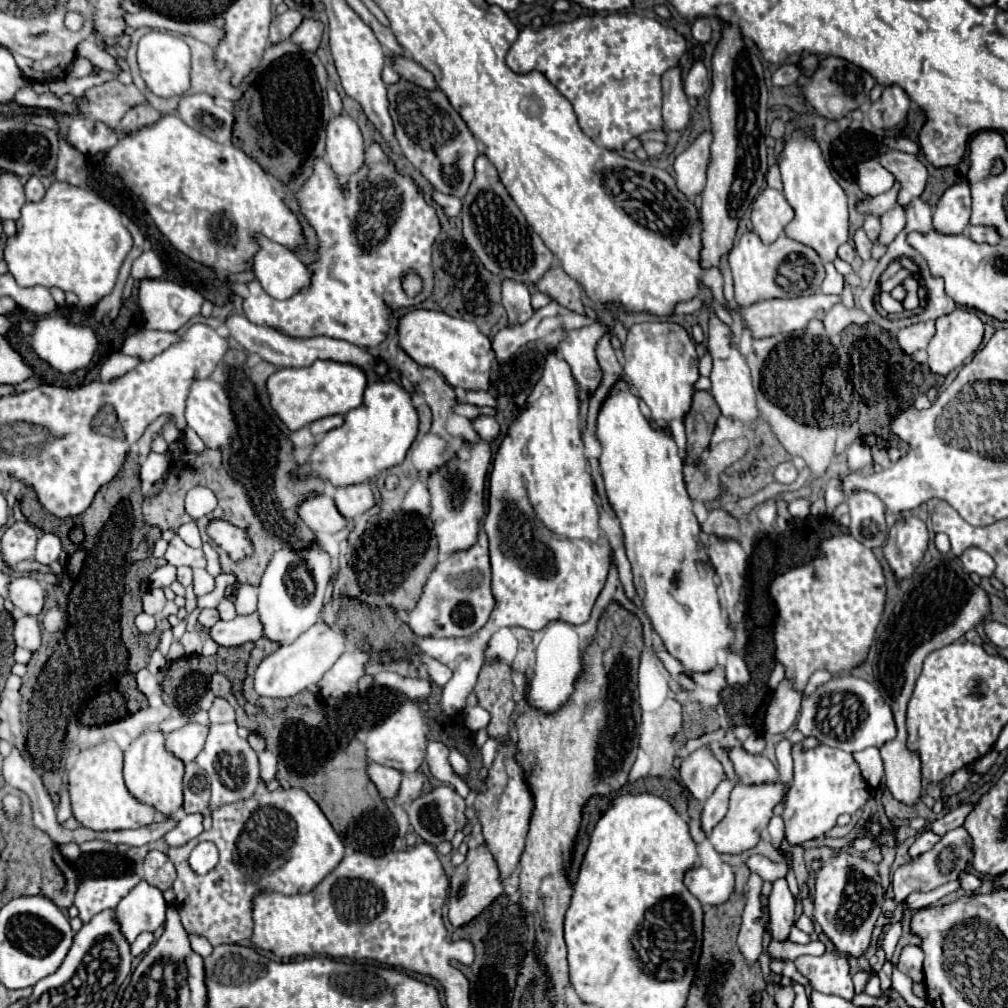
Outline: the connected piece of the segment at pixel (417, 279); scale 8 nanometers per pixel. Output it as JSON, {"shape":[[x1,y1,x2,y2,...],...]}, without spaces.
{"shape":[[407,272,407,276,403,276,403,290,407,292,407,296,417,296,423,288,423,280,417,272]]}

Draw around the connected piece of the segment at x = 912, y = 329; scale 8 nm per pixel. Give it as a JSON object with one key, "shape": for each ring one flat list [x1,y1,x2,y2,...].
{"shape":[[933,320,913,324,913,326,901,328,901,330,897,332,899,346,901,346,903,352,907,352,907,354,913,354,915,350,927,348,927,344,929,344,929,340,931,340,933,336,935,336,935,322,933,322]]}

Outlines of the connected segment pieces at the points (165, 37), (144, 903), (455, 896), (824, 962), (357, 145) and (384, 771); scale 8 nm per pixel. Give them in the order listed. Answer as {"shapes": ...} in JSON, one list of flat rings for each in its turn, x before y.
{"shapes":[[[151,30,139,40,137,62,139,62,141,76,153,94,169,98,169,96,181,96,189,90,191,56,189,56,189,46,185,44,185,40,161,30]],[[141,880,115,910,125,938,133,942,141,932,155,932,165,922,165,908,161,890]],[[477,844,469,848,463,864,457,866,451,878,451,896,449,896,449,920,455,928,473,920,479,912,483,912,497,896,503,894,503,882,495,858,491,856,487,844]],[[825,952,823,956,799,956,795,960,797,970,809,980,813,990,823,994,835,994,845,1000,855,996,851,982,849,958,841,952]],[[347,112,333,116,327,124,325,158,343,186,347,182,347,174,357,172,363,166,365,142,357,122]],[[369,764,367,766,367,772,369,772,369,778,375,782,379,794,383,798,395,798,397,792,399,792,399,784,401,784,401,778,403,774,395,768,387,768,387,766,381,766,381,764]]]}

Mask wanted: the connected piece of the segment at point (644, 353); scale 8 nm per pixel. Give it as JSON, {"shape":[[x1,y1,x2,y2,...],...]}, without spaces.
{"shape":[[641,322,633,324,623,344,625,352,625,376,641,400,649,406,653,420,671,422,673,418,685,418,693,398,693,386,699,378,695,344,681,328,673,322]]}

